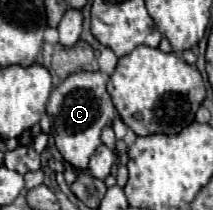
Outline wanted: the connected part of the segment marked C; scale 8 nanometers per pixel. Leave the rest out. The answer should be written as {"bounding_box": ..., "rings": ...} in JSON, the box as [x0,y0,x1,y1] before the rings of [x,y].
{"bounding_box":[47,71,117,169],"rings":[[[77,71],[51,91],[47,103],[47,113],[53,119],[51,135],[55,137],[55,145],[63,159],[69,161],[75,169],[85,169],[89,165],[89,157],[101,145],[101,129],[111,125],[117,115],[107,93],[107,81],[109,75],[105,71]]]}

